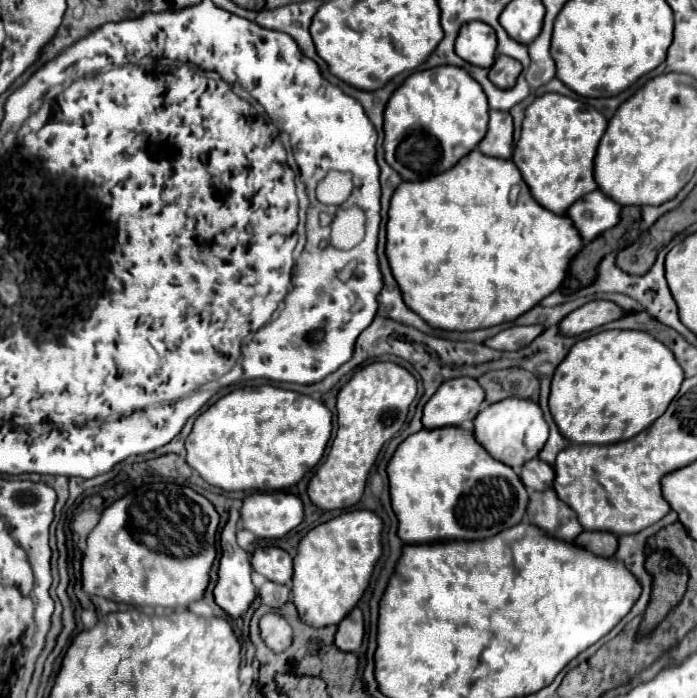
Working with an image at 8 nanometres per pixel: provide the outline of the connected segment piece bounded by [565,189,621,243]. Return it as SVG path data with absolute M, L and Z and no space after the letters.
M597 189L575 201L565 215L573 221L581 239L589 243L597 235L601 235L601 231L607 231L609 227L617 225L619 211L621 207Z

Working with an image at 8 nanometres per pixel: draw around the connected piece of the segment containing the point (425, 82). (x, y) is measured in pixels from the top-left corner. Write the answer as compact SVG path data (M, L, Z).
M455 65L417 71L399 85L385 105L385 161L405 179L417 181L451 169L487 131L487 99L481 85Z

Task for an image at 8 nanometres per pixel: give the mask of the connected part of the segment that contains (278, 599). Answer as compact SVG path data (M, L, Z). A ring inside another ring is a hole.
M267 581L263 587L259 587L259 597L265 605L273 607L273 609L279 609L281 605L287 603L289 599L289 587L287 585L277 585L277 583L271 583Z

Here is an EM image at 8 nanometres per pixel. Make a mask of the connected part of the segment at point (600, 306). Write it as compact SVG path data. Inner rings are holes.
M589 301L583 307L571 311L561 323L561 335L581 335L595 327L601 327L613 319L619 319L623 311L611 301Z

